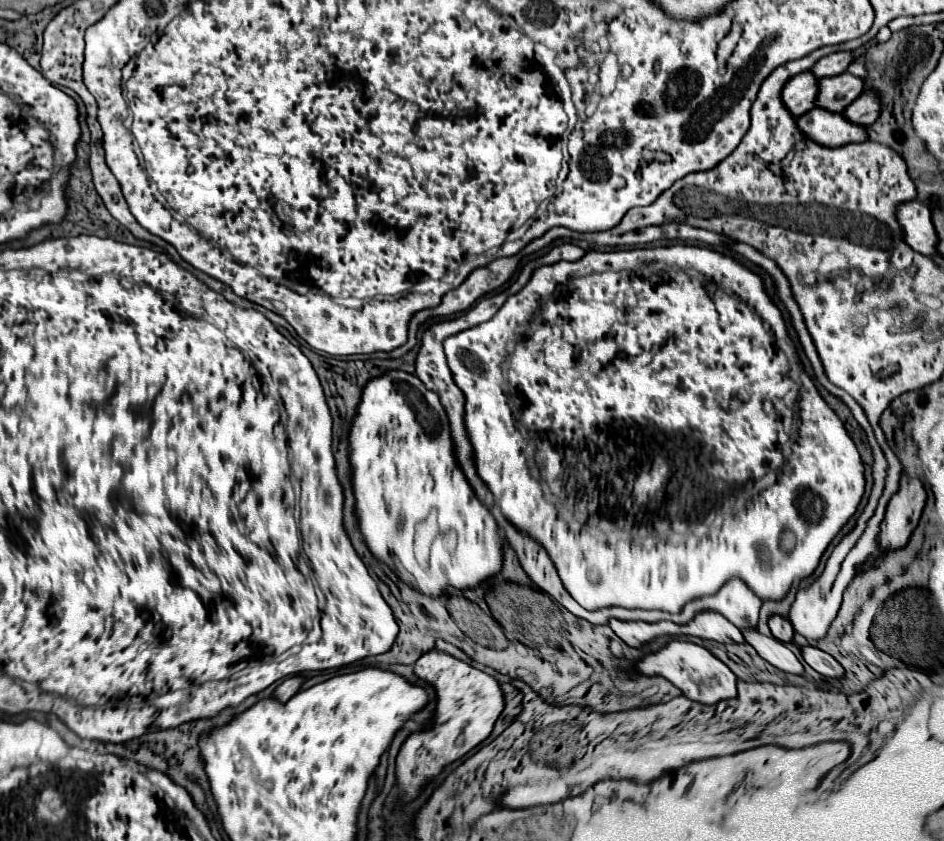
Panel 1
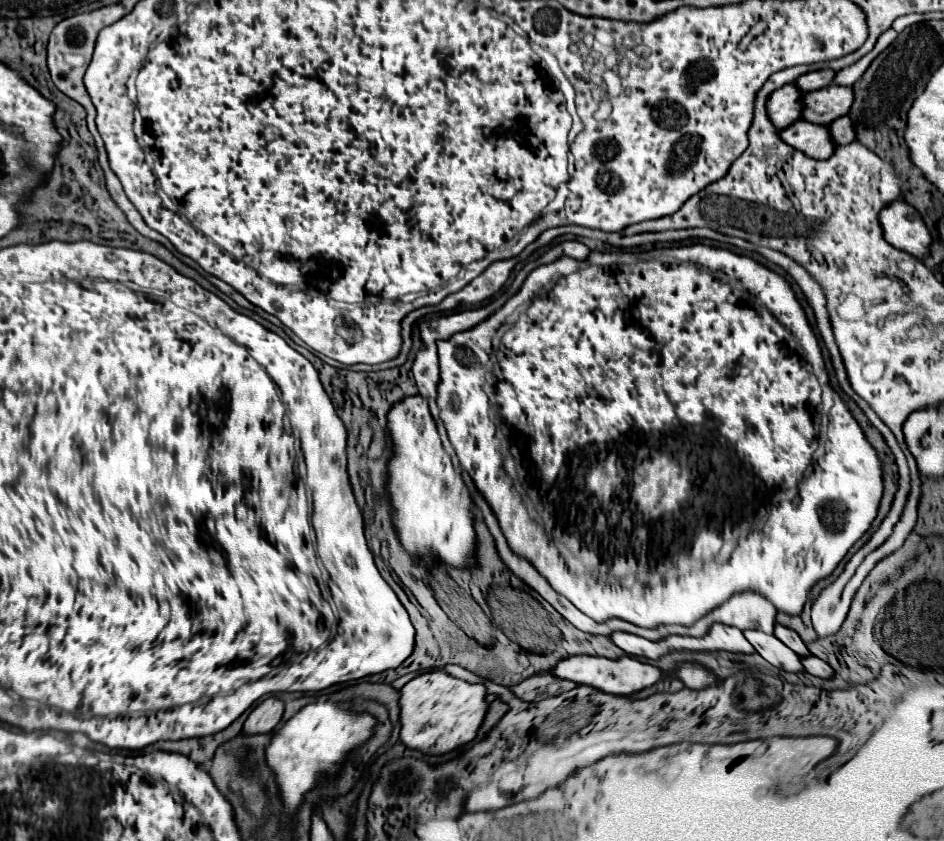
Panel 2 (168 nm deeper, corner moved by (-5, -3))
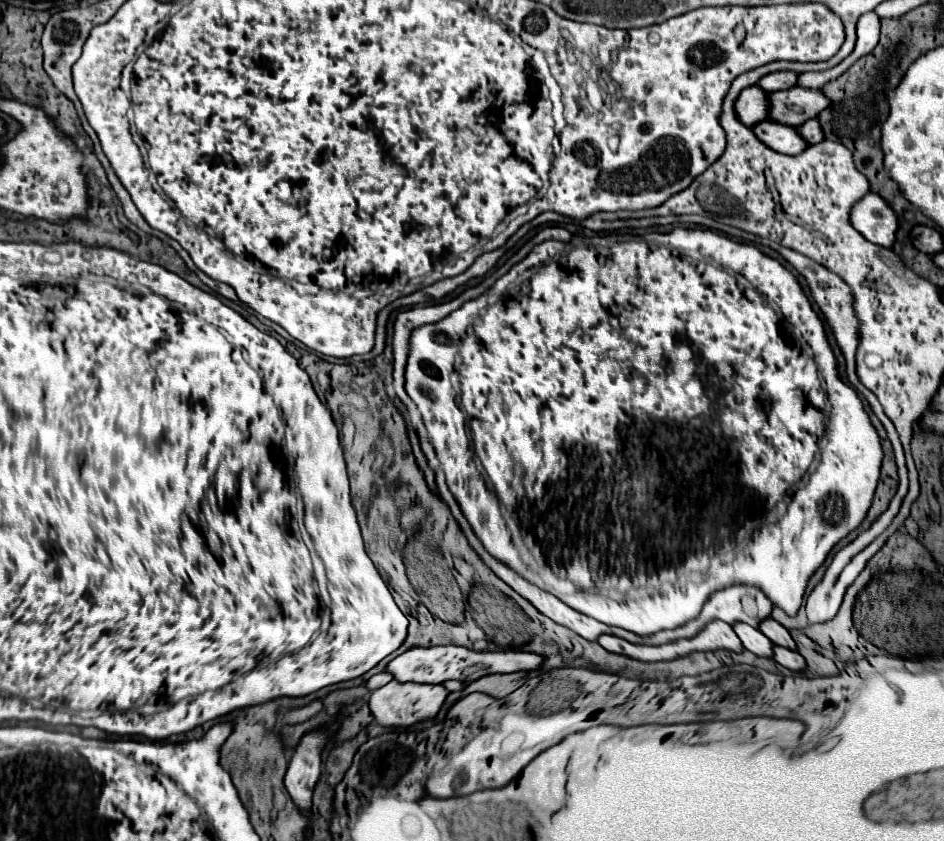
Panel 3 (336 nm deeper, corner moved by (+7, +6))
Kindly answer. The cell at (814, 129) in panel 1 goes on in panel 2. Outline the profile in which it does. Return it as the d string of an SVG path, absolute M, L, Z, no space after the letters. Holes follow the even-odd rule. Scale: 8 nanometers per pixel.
M796 121L786 127L780 137L794 149L806 153L814 159L832 157L836 145L832 145L832 137L828 137L826 125L808 125L808 121Z

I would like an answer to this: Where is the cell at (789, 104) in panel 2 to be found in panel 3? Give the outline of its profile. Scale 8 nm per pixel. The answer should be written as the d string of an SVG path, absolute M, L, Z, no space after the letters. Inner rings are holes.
M750 86L750 88L744 88L740 92L740 96L736 98L736 116L738 120L752 128L754 124L766 120L766 114L768 114L768 94L764 90L760 90L758 86Z

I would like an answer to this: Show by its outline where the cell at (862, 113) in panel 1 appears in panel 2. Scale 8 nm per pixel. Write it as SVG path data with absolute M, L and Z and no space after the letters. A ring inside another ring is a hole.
M848 115L836 119L830 125L830 133L832 133L832 139L836 145L848 145L848 143L856 141L856 129L854 129L852 119Z

